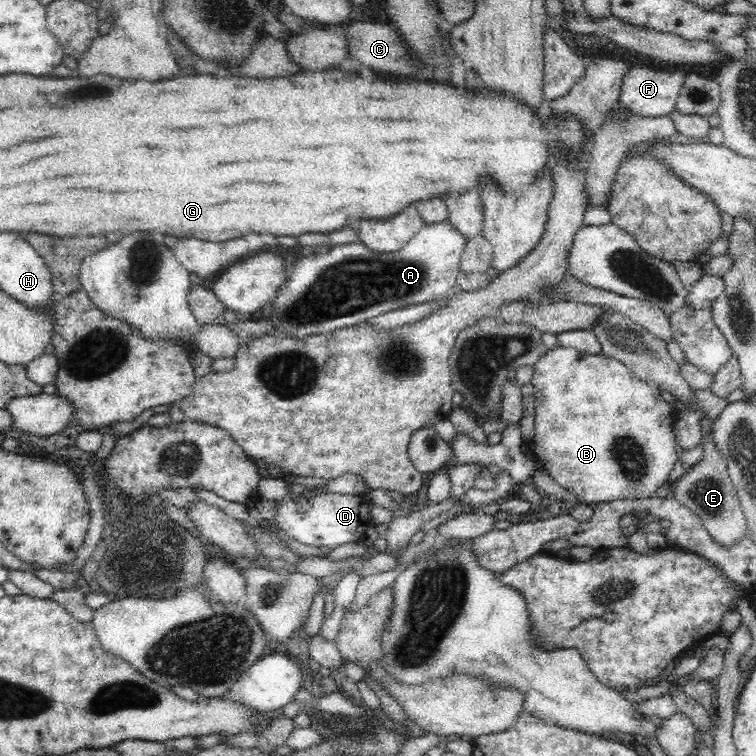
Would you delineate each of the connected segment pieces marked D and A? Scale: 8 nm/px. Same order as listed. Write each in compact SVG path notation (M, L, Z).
M280 478L260 480L255 499L276 500L280 503L277 524L287 540L296 540L306 546L334 550L348 542L366 540L366 530L370 526L370 506L364 505L361 495L312 494L310 498L299 498L288 494L290 481Z
M446 219L445 221L435 222L429 225L425 224L422 228L422 231L416 232L416 235L412 236L409 242L397 252L376 252L370 250L370 248L367 248L362 243L353 243L343 246L336 246L334 248L331 247L330 252L324 255L299 255L296 262L292 265L292 270L288 276L286 284L282 284L282 288L280 288L278 296L276 296L276 298L272 300L275 301L275 304L270 315L270 320L273 320L273 322L275 322L274 325L278 327L278 332L276 332L275 334L280 334L282 337L304 338L310 335L318 335L320 333L330 333L332 331L335 331L336 329L359 325L360 323L363 323L364 320L376 318L376 316L380 316L380 314L399 310L400 308L406 308L408 306L411 306L412 304L418 305L432 302L436 299L443 299L454 289L457 288L460 260L462 254L464 254L465 252L469 240L470 239L468 237L464 237L464 234L461 234L458 231L458 228L454 227L454 225L452 225L452 223L450 223L450 221Z

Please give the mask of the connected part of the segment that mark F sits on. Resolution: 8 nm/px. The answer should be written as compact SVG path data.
M630 68L623 78L619 92L619 106L644 118L670 115L675 110L685 75L679 68Z

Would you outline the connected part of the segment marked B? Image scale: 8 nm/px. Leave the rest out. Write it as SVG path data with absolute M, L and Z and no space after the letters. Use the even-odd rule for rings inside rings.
M555 347L550 349L548 354L544 354L533 368L535 376L532 380L534 386L534 398L536 399L535 412L533 414L534 428L533 436L529 443L532 456L535 458L538 466L548 472L556 481L558 486L569 490L575 494L581 503L593 505L595 503L614 502L617 500L640 500L654 498L663 494L669 487L670 474L678 462L678 450L676 449L677 440L673 424L676 411L672 404L664 401L660 396L660 389L640 381L626 366L612 358L606 358L604 355L590 355L584 352L578 352L573 348Z

